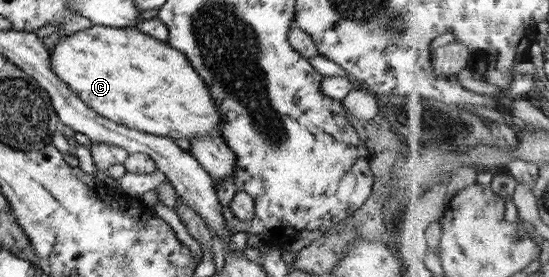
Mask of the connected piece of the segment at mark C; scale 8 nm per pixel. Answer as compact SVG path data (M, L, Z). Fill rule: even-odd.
M91 25L54 41L48 63L63 84L99 116L162 137L217 135L218 110L186 56L136 28Z

